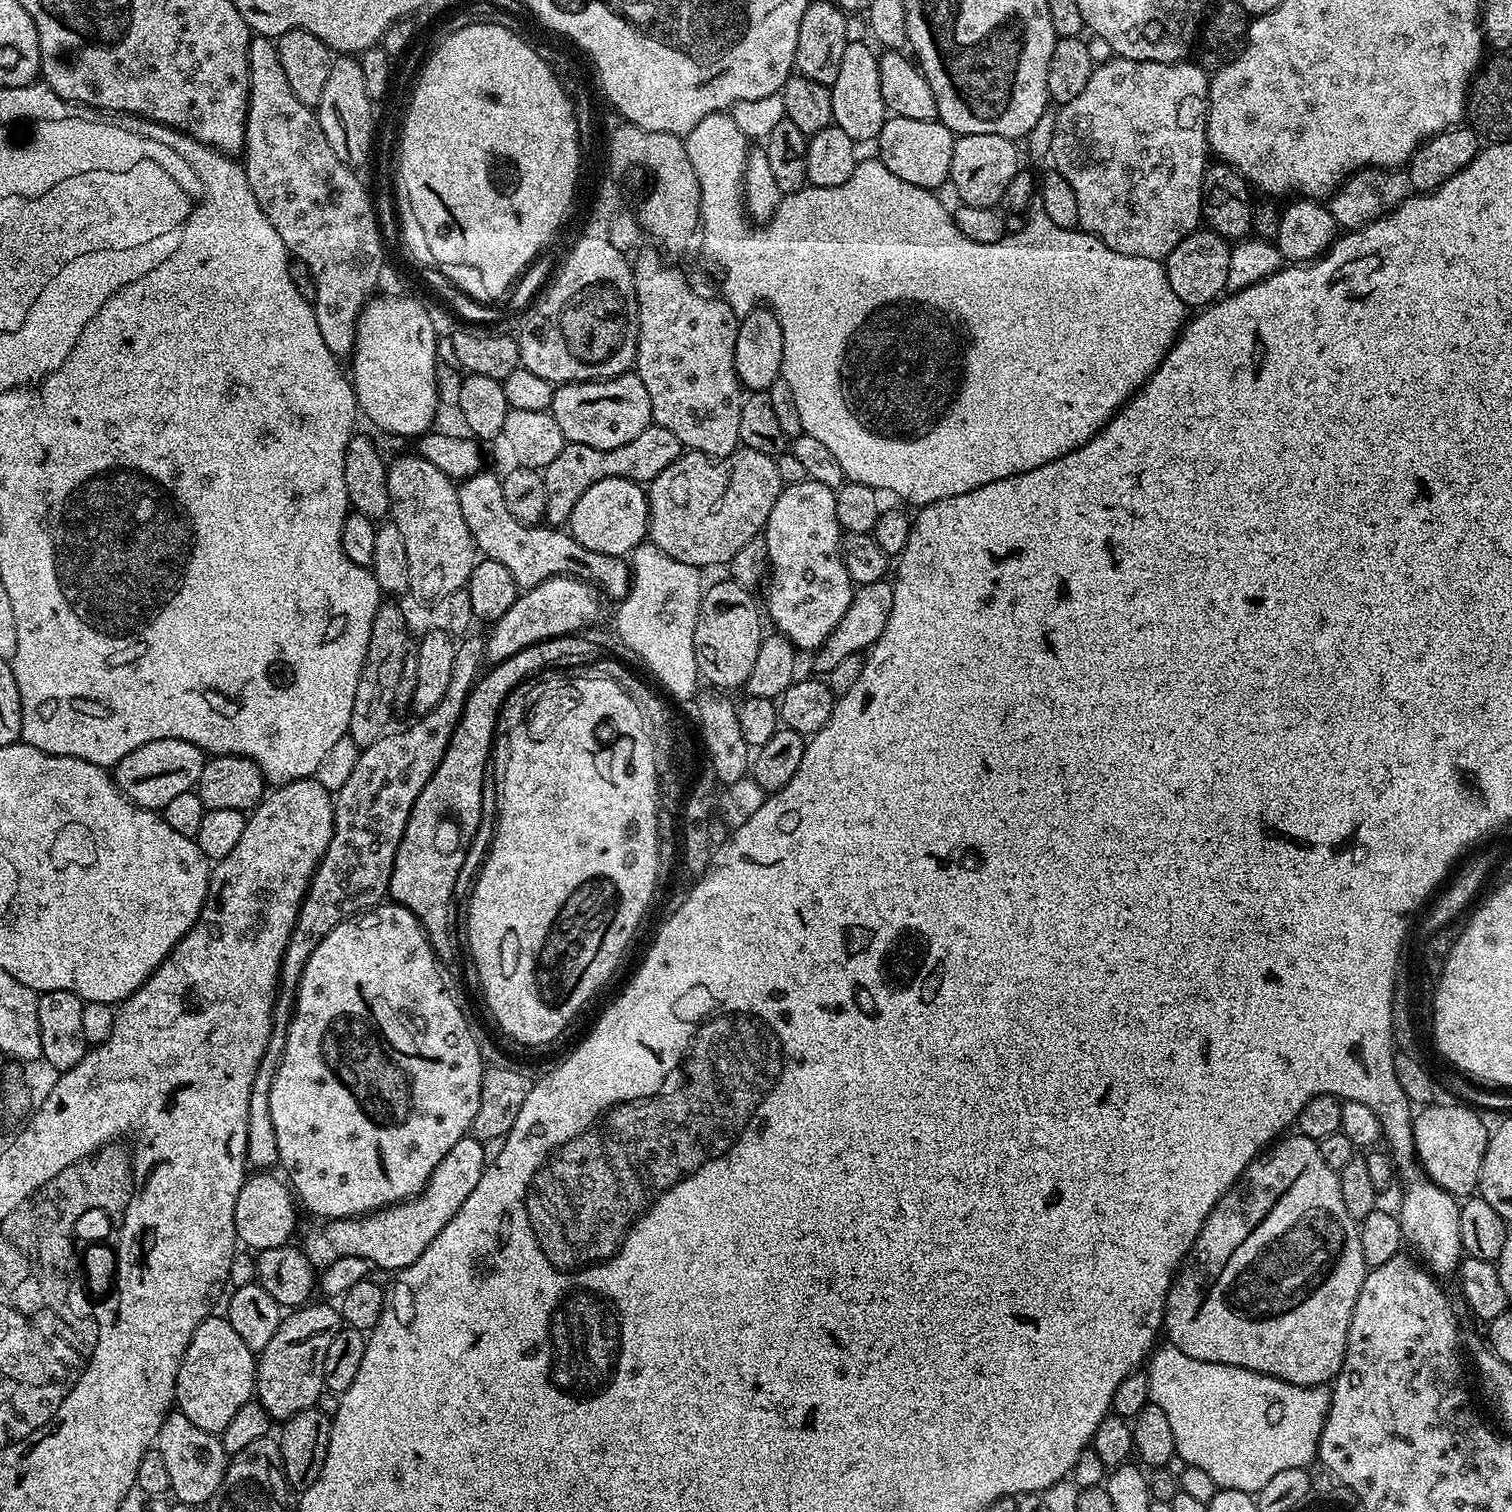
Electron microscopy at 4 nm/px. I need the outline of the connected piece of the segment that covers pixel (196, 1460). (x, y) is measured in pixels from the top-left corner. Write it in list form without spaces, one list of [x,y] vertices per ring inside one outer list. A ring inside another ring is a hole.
[[[179,1410],[169,1412],[162,1422],[154,1448],[162,1454],[162,1462],[166,1462],[166,1474],[170,1474],[170,1492],[176,1495],[179,1503],[207,1505],[218,1486],[222,1486],[230,1456],[225,1452],[219,1435],[194,1426],[194,1422],[190,1422],[190,1418]]]

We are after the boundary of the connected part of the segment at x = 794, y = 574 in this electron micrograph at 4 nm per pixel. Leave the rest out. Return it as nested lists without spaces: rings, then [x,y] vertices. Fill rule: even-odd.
[[[807,479],[784,486],[762,531],[770,565],[770,579],[766,584],[769,592],[766,616],[767,619],[768,616],[772,619],[772,624],[776,627],[773,629],[786,637],[797,650],[822,648],[838,622],[842,622],[842,614],[850,610],[854,585],[840,552],[842,529],[838,514],[834,511],[835,501],[836,493],[833,488],[822,486],[822,482]]]

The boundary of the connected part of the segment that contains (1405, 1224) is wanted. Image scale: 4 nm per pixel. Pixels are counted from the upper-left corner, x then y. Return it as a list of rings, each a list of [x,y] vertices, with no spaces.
[[[1423,1174],[1417,1176],[1417,1180],[1412,1180],[1405,1186],[1404,1197],[1400,1200],[1400,1212],[1398,1211],[1400,1228],[1404,1231],[1405,1241],[1416,1247],[1415,1255],[1437,1277],[1445,1278],[1444,1276],[1450,1275],[1451,1272],[1453,1275],[1457,1271],[1464,1252],[1460,1233],[1460,1204],[1457,1197],[1439,1188],[1427,1176]]]

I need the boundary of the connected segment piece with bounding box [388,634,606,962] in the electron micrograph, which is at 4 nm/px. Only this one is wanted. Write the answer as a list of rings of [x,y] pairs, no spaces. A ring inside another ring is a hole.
[[[584,634],[555,636],[534,642],[501,664],[491,665],[468,692],[462,718],[446,746],[446,754],[442,754],[438,770],[434,770],[430,782],[422,786],[422,794],[418,794],[410,810],[402,842],[398,842],[398,854],[394,854],[394,870],[388,887],[388,896],[418,918],[432,943],[433,952],[441,961],[447,962],[456,956],[456,944],[452,941],[454,888],[482,818],[483,780],[490,769],[488,755],[496,736],[496,719],[505,711],[508,696],[535,672],[551,664],[560,664],[563,660],[592,664],[596,659],[599,661],[605,652],[602,646],[590,642]]]

